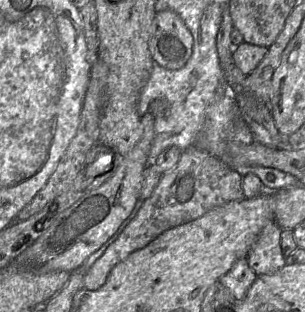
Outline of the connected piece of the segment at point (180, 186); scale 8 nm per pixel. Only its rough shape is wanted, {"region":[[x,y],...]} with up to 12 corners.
{"region":[[192,145],[86,272],[113,267],[164,231],[245,198],[243,176]]}

